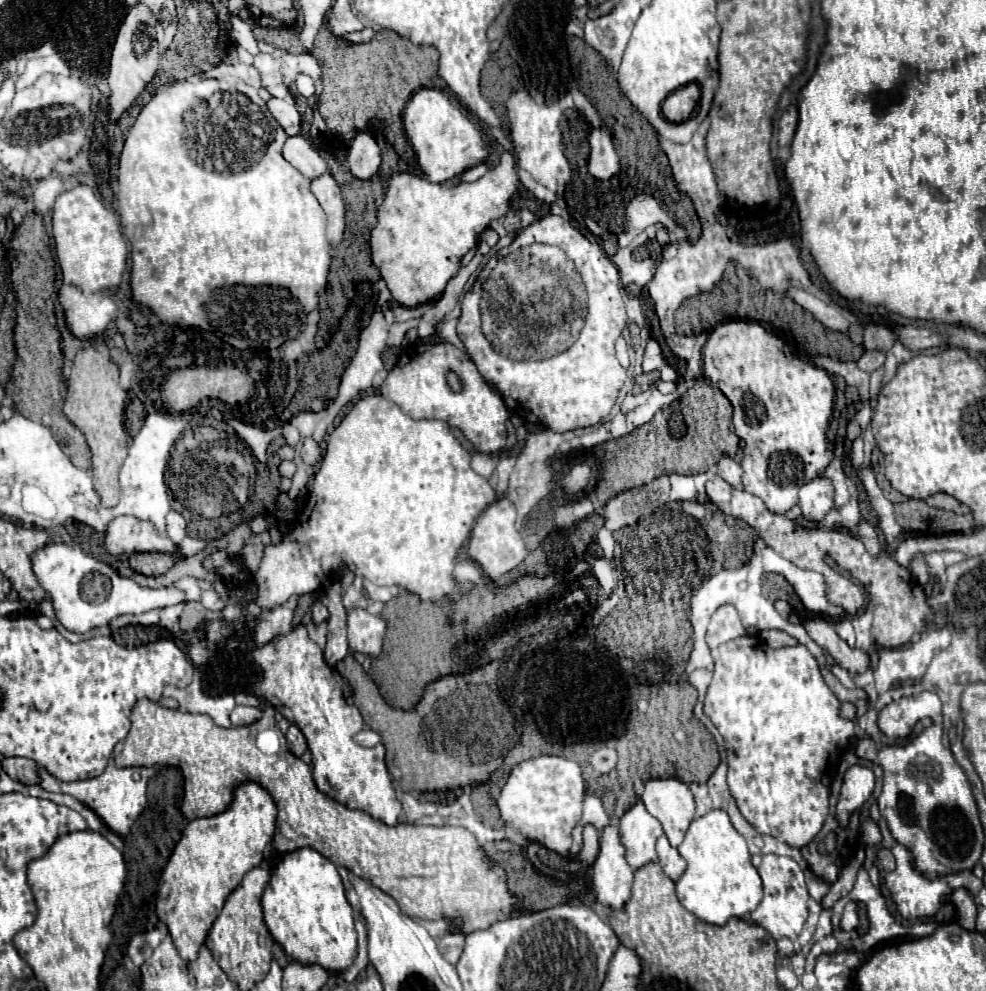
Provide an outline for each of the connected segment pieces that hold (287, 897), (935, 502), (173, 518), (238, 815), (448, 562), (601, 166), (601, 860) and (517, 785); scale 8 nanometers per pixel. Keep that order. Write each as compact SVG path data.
M308 846L298 848L280 860L280 864L276 866L276 870L264 890L262 910L264 910L264 922L266 922L273 939L296 962L300 962L304 966L318 964L328 972L342 972L352 966L352 962L356 958L356 946L358 946L352 908L346 900L346 890L344 890L337 867L326 856L316 852L314 848L308 848Z
M938 492L938 494L932 494L928 498L928 504L934 506L934 508L944 508L944 510L952 510L956 514L966 514L970 512L968 506L964 506L962 502L958 502L956 498L952 498L950 494L944 494L944 492Z
M172 510L172 512L166 516L166 534L168 534L176 544L182 542L182 538L186 536L186 520L182 518L182 514L178 514L178 512Z
M240 784L232 804L210 818L192 820L178 840L158 884L156 914L166 924L178 954L196 960L208 930L218 918L228 894L242 882L250 868L256 868L276 828L276 806L270 794L254 784Z
M382 394L364 396L364 398L360 398L352 406L352 410L342 418L342 422L328 436L326 456L324 456L324 460L320 464L320 470L314 476L314 488L312 488L312 494L308 498L308 504L306 504L300 520L298 520L298 526L278 546L272 546L272 544L266 546L264 558L262 558L262 566L254 574L254 580L258 584L258 604L262 608L280 606L280 604L284 604L294 594L300 596L300 594L306 594L306 592L316 592L322 586L322 580L326 580L328 576L344 574L346 570L350 570L350 572L354 572L358 576L364 576L364 578L368 578L374 584L382 584L382 586L396 584L396 586L406 588L408 592L418 594L422 600L438 602L440 598L456 592L456 582L452 578L456 554L462 548L462 544L468 540L470 530L474 526L474 520L494 500L496 500L496 492L490 488L490 484L488 484L486 478L478 476L470 468L470 454L468 454L468 450L454 438L454 434L450 432L450 426L446 422L442 422L442 420L412 420L394 402L386 400Z
M606 126L600 128L590 128L588 134L588 142L590 142L590 158L588 158L588 172L594 178L600 180L608 180L610 176L614 176L620 170L620 162L618 162L618 154L612 146L612 136L606 130Z
M610 824L600 834L600 852L592 864L594 898L610 908L622 908L630 898L634 870L626 862L624 846L620 842L620 830Z
M538 756L512 768L500 792L498 808L502 820L526 834L528 840L536 840L558 854L568 854L572 844L572 828L580 820L584 796L586 788L582 770L576 762L560 756Z

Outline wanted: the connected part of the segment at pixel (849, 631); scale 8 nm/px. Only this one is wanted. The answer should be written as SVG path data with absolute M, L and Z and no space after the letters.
M844 618L844 620L834 622L834 628L836 628L836 632L838 632L838 636L842 640L846 640L850 646L854 646L854 628L850 624L850 618Z

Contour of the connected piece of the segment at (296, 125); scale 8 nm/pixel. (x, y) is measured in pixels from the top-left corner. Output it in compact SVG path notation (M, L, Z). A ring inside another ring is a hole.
M270 98L266 102L266 106L288 136L294 136L294 134L300 132L300 114L298 114L294 104L290 104L286 100L280 100L280 98Z

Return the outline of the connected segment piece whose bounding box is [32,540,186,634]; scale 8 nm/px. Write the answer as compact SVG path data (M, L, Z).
M52 540L32 556L32 566L38 582L48 592L58 622L70 632L86 634L92 628L108 626L114 618L122 614L142 614L152 608L164 608L180 604L186 600L186 594L180 588L142 588L130 578L118 576L108 564L94 560L84 554L80 546L68 546L62 540Z

